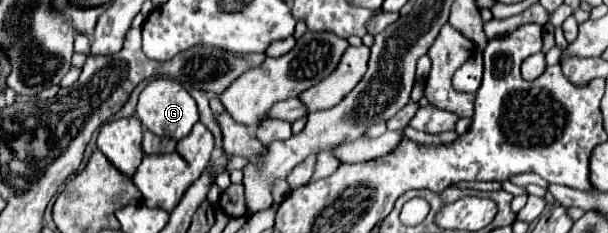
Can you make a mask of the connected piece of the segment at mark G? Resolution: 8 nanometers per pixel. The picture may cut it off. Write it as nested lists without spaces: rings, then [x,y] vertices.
[[[158,77],[144,87],[144,91],[138,97],[136,111],[138,111],[138,119],[148,131],[158,133],[160,137],[176,139],[176,141],[184,139],[192,131],[192,127],[198,123],[198,109],[190,93],[180,83],[166,77]]]

